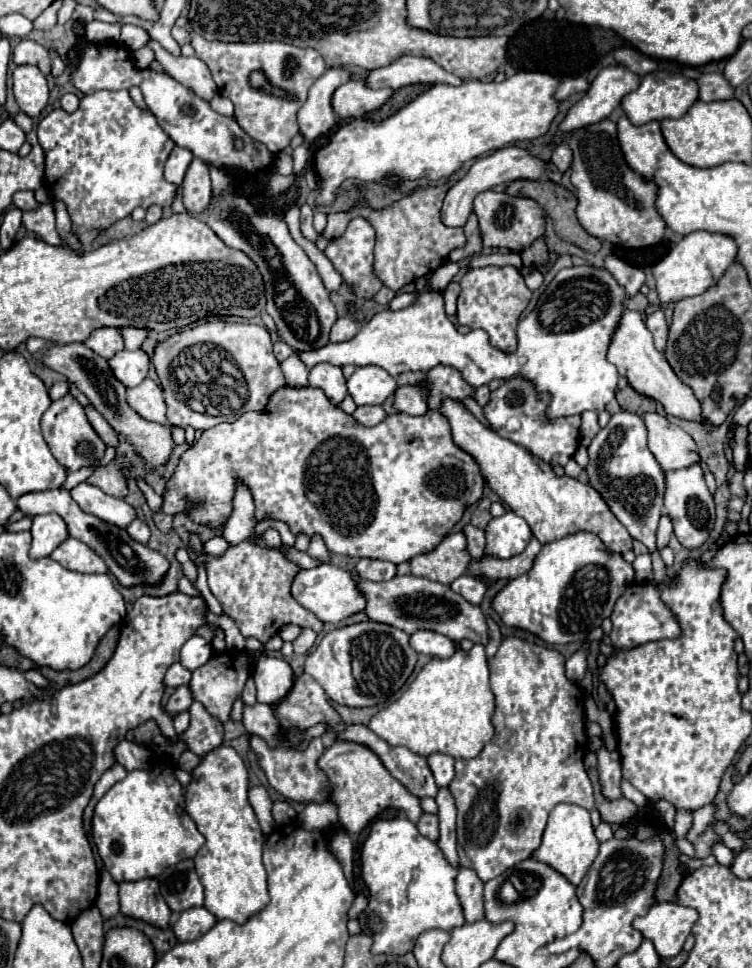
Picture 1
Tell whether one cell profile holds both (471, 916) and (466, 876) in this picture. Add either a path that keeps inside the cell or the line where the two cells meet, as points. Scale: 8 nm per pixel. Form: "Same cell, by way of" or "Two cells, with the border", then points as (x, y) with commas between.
Same cell, by way of (470, 910)

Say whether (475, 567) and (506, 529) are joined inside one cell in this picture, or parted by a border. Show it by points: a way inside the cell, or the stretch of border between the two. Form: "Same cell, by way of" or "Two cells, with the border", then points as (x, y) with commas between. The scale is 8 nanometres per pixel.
Two cells, with the border (484, 554), (499, 557), (499, 559), (516, 557), (523, 553), (534, 536)

